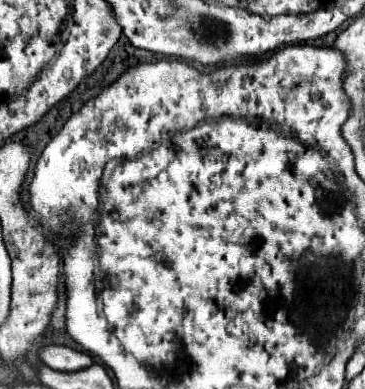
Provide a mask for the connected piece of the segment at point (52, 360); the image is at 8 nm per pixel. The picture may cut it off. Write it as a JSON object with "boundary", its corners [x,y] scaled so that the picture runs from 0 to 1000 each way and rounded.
{"boundary":[[[129,887],[107,902],[107,918],[129,943],[151,954],[222,954],[260,933],[249,913],[173,887]]]}

